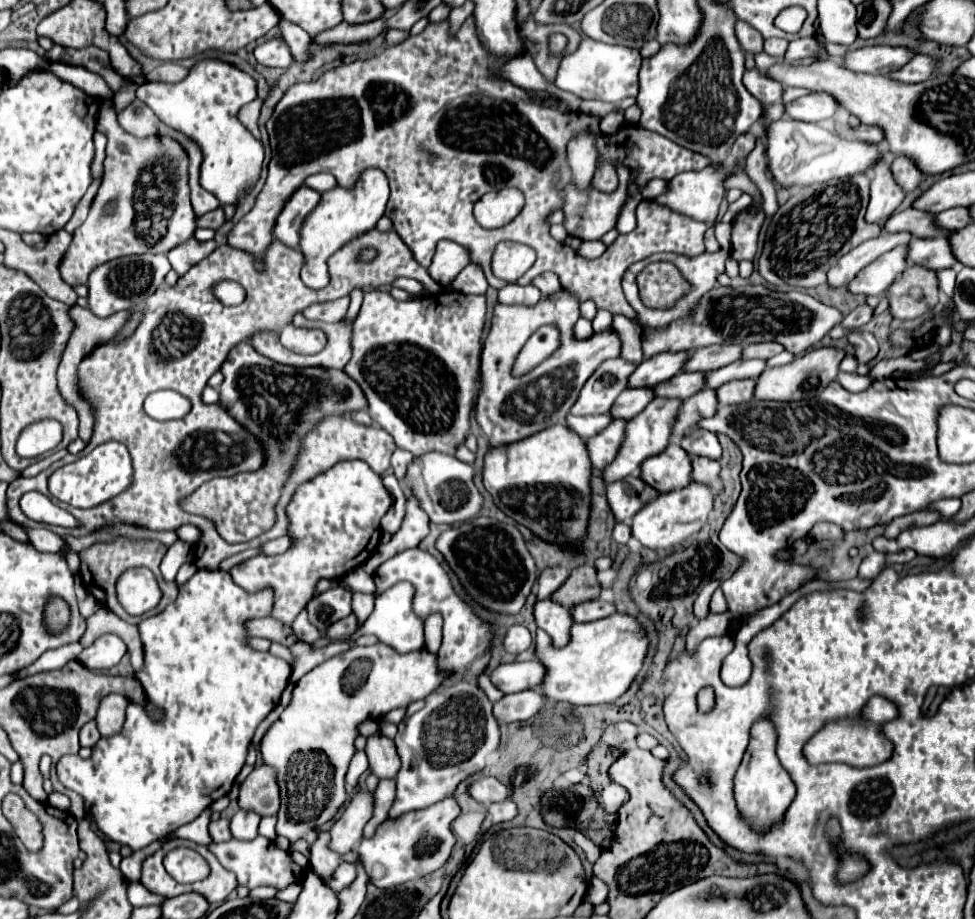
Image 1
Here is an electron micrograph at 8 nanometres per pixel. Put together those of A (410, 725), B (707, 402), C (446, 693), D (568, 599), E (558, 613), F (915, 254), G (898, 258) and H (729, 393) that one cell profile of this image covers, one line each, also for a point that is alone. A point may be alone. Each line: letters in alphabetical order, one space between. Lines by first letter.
A C
B
D
E
F
G
H

